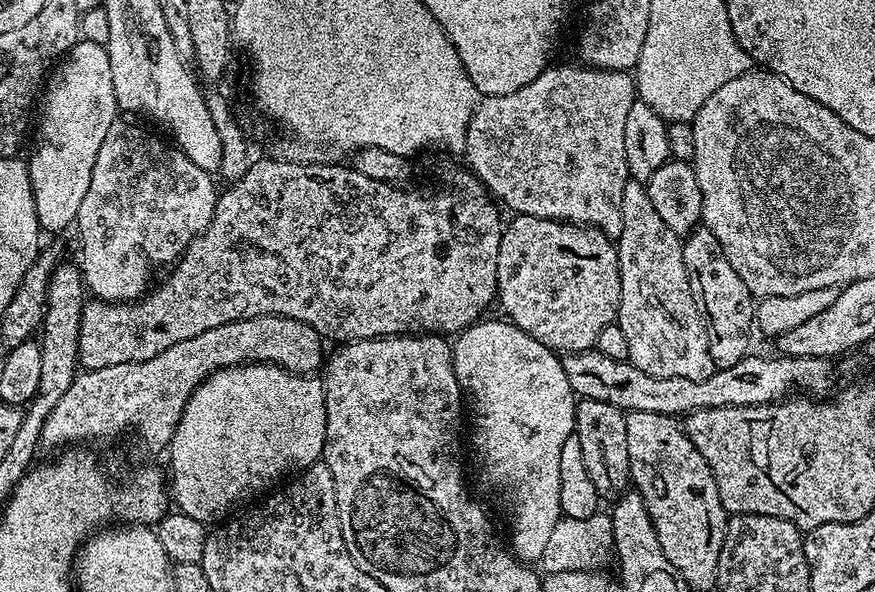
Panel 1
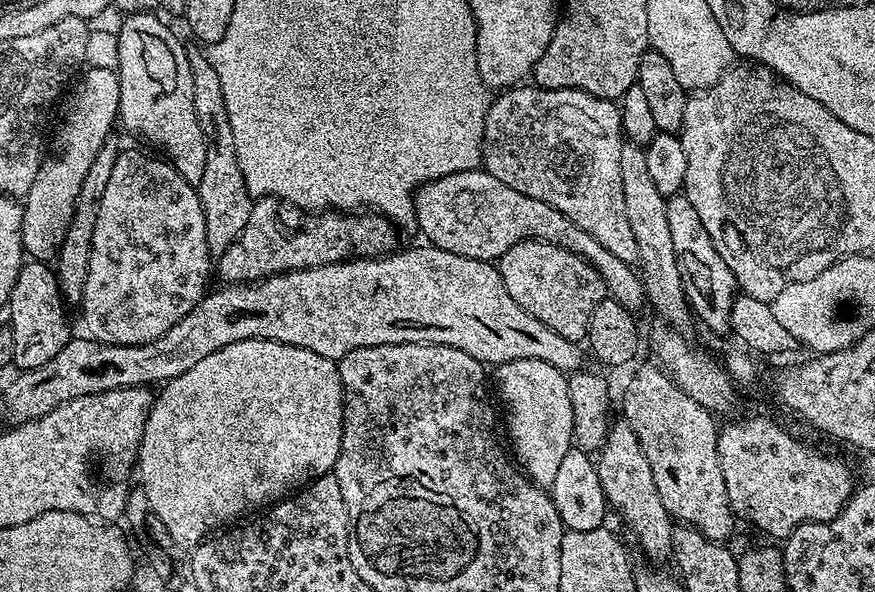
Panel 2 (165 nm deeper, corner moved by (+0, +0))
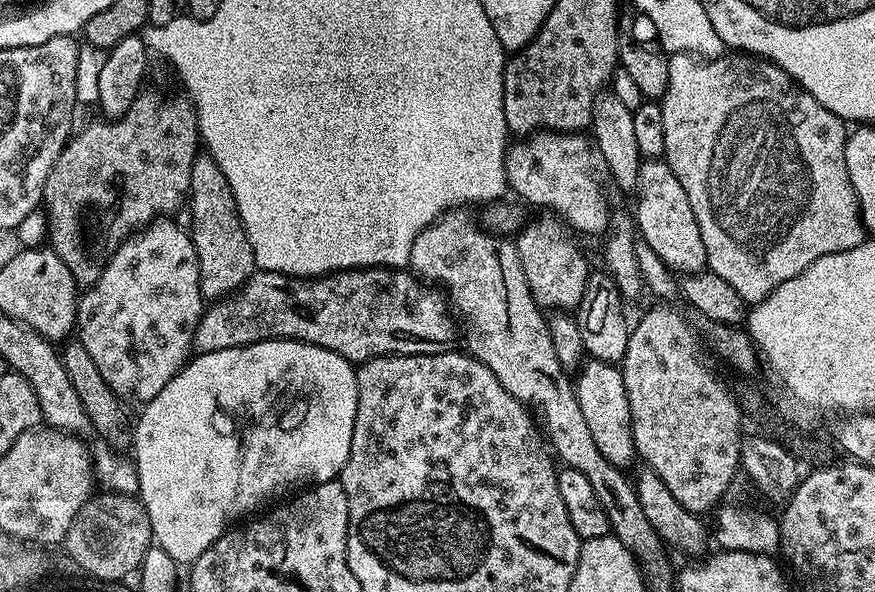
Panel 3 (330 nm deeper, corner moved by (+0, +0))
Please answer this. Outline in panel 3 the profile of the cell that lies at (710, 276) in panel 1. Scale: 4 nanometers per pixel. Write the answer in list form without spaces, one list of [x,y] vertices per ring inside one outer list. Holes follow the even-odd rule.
[[[648,158],[643,161],[638,170],[638,182],[634,189],[636,196],[636,218],[634,228],[639,239],[662,258],[662,262],[668,269],[676,274],[691,274],[705,271],[708,267],[706,258],[706,245],[702,243],[702,234],[698,230],[698,218],[694,218],[694,210],[690,206],[690,198],[686,198],[686,190],[682,190],[682,182],[674,178],[674,170],[660,158]]]

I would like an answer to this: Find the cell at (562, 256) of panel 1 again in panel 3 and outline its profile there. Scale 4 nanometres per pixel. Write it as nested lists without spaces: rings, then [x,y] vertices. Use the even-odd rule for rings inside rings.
[[[536,214],[532,221],[519,229],[514,243],[526,274],[528,295],[544,310],[576,310],[588,285],[590,267],[582,249],[576,245],[577,237],[567,224],[555,214]]]

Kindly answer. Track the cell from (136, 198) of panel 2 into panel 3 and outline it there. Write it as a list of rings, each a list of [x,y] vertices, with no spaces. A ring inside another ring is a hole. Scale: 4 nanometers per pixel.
[[[157,218],[152,221],[146,228],[141,228],[139,232],[128,237],[121,248],[118,249],[110,258],[110,262],[102,270],[96,284],[87,289],[88,292],[79,297],[76,306],[76,326],[75,331],[78,333],[79,344],[86,348],[86,351],[93,358],[94,363],[98,366],[98,371],[110,386],[110,390],[120,397],[121,401],[129,402],[133,400],[136,406],[143,406],[152,400],[170,378],[174,378],[176,373],[184,367],[193,351],[194,345],[192,339],[196,333],[196,327],[200,317],[204,315],[206,301],[200,292],[200,271],[198,270],[198,254],[194,250],[194,242],[187,231],[184,232],[175,224],[172,218]]]

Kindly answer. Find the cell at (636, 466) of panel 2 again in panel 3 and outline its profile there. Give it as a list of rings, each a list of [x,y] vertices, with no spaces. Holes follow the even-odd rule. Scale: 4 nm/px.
[[[589,359],[575,373],[576,397],[578,406],[582,406],[582,415],[586,418],[586,427],[594,437],[598,450],[615,468],[627,469],[631,460],[637,459],[634,446],[634,430],[630,418],[630,398],[626,398],[626,382],[620,368],[601,360]]]

